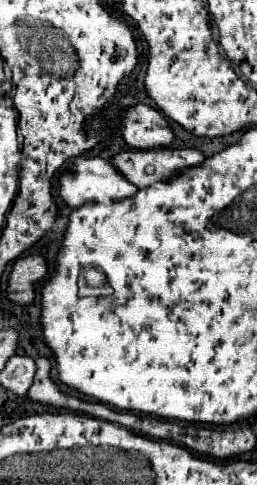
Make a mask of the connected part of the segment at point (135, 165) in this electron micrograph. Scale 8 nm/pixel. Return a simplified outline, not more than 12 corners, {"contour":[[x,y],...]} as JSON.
{"contour":[[197,149],[121,151],[111,165],[135,187],[199,165]]}

